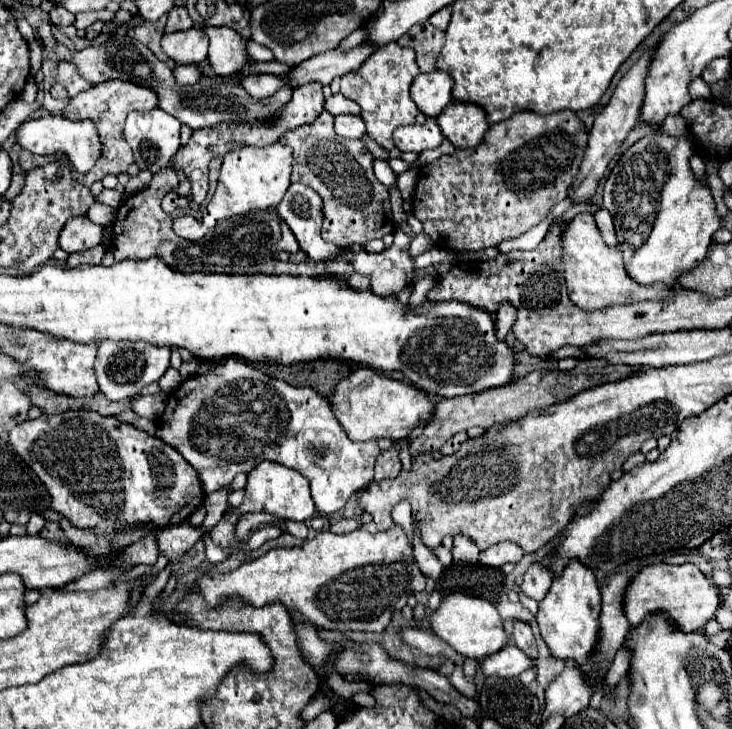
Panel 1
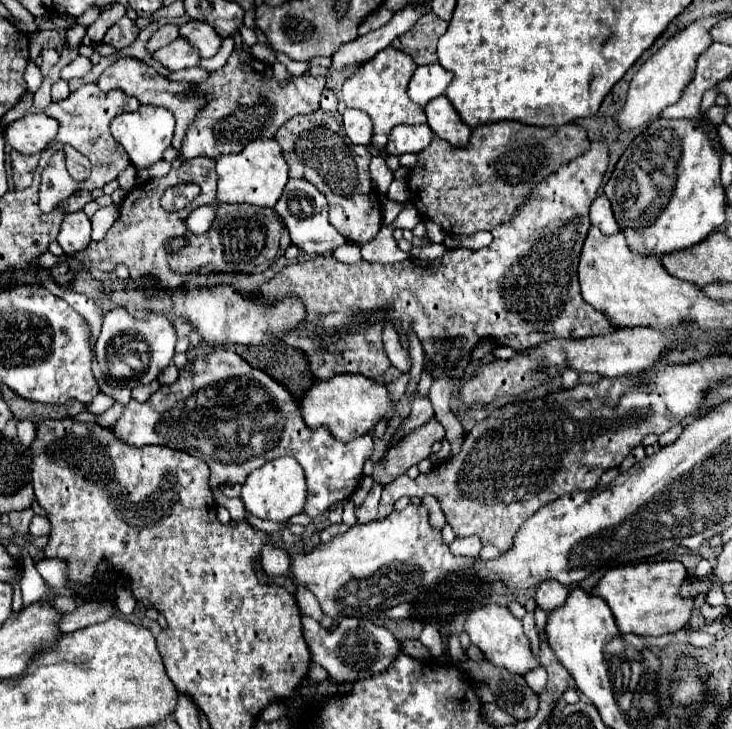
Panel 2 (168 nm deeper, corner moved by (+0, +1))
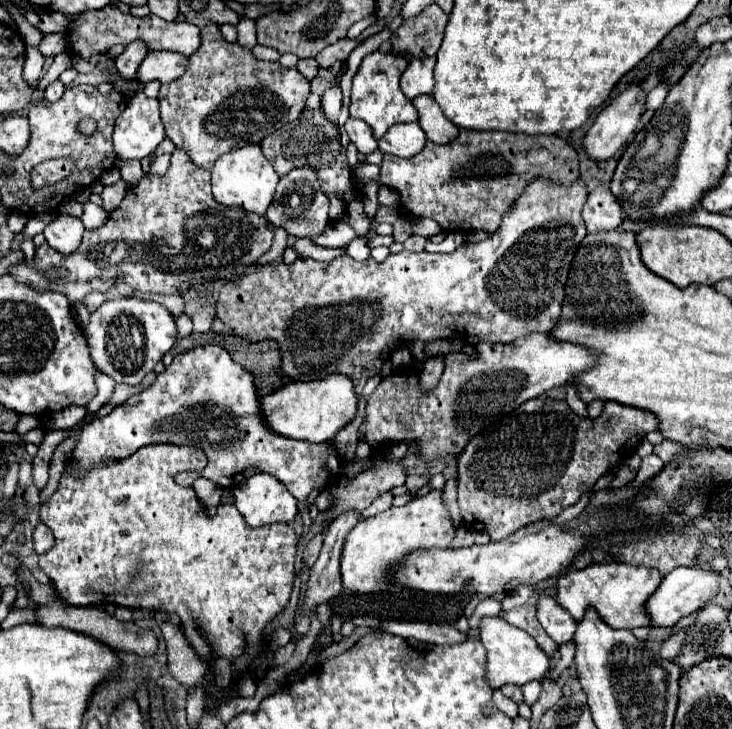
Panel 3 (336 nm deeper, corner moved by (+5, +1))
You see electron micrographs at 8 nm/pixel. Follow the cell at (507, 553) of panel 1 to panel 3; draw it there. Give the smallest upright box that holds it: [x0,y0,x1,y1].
[341,490,455,594]

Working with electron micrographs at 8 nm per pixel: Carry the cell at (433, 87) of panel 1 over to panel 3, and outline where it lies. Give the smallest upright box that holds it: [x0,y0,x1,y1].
[401,56,435,100]

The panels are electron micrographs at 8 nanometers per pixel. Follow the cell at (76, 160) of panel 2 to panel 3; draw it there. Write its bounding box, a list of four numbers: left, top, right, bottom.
[31,160,71,188]

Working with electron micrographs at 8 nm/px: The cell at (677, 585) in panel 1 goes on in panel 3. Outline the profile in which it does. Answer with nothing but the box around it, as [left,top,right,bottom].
[555,562,661,630]

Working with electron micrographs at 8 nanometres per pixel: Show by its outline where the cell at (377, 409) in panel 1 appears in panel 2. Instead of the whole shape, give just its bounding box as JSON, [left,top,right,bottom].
[302,374,396,442]

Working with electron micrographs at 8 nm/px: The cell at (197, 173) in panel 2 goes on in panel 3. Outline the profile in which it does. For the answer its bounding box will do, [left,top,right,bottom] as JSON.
[7,148,273,304]

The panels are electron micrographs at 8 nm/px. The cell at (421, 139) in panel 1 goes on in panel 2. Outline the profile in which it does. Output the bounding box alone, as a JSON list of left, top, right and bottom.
[388,124,434,154]

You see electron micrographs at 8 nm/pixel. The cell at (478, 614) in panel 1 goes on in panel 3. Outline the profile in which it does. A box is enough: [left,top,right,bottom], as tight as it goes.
[481,616,549,688]

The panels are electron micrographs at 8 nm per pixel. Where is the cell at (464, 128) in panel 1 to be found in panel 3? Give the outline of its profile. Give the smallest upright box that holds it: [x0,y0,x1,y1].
[413,94,459,144]

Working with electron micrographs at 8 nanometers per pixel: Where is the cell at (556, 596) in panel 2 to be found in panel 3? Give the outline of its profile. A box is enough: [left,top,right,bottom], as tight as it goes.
[537,596,577,644]

